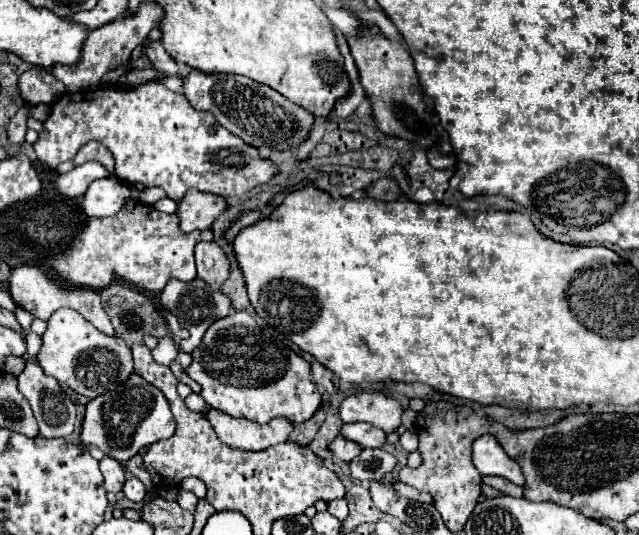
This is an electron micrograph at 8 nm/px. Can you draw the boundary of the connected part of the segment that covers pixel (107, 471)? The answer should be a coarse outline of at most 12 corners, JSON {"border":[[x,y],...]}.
{"border":[[105,456],[101,472],[107,492],[121,492],[125,468]]}

